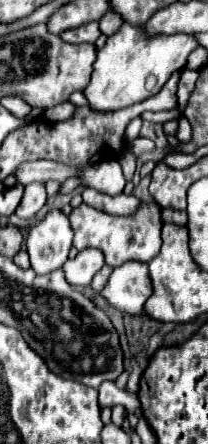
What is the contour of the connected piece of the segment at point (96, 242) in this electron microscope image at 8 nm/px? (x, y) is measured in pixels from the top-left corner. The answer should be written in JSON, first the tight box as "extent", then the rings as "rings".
{"extent":[69,202,161,268],"rings":[[[141,202],[141,206],[129,214],[129,216],[111,216],[101,214],[99,210],[81,204],[69,214],[71,230],[73,230],[73,246],[77,250],[83,248],[97,248],[105,256],[105,264],[111,268],[121,266],[123,262],[137,260],[137,262],[149,262],[159,254],[161,248],[161,206],[155,202]]]}

